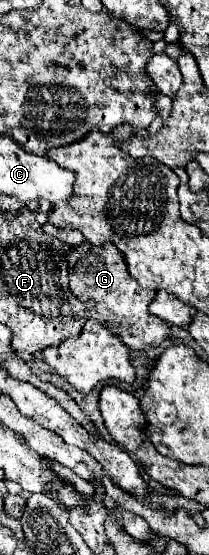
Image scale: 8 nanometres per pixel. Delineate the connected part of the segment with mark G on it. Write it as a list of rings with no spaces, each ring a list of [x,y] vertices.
[[[89,242],[75,244],[67,252],[69,266],[69,286],[79,300],[93,300],[95,306],[89,310],[89,318],[117,332],[121,342],[131,350],[157,348],[169,336],[169,324],[151,316],[149,304],[155,298],[155,290],[143,290],[137,280],[125,268],[123,256],[113,244],[93,246]]]

